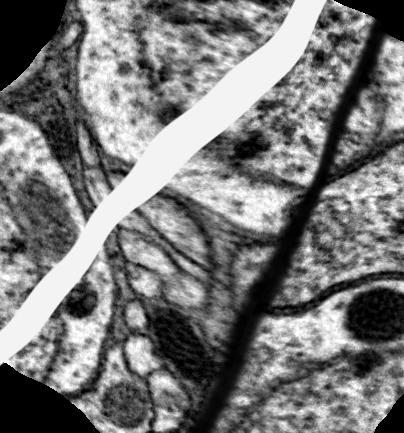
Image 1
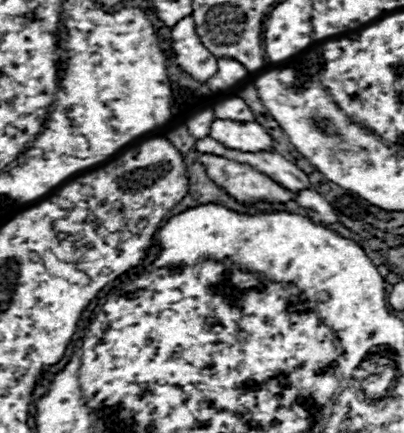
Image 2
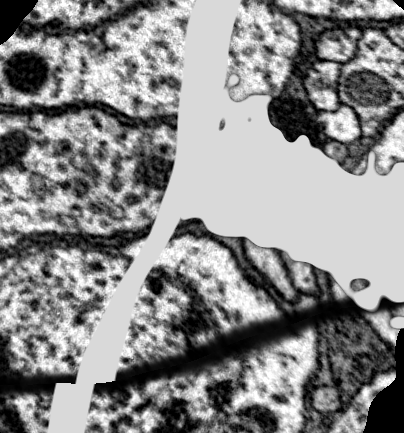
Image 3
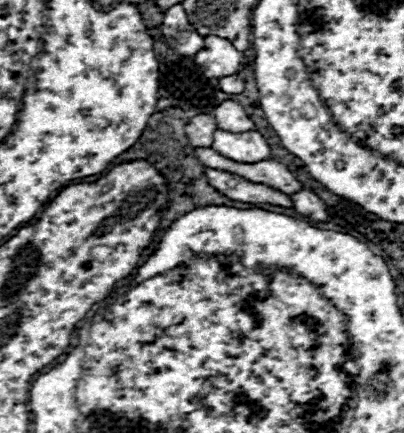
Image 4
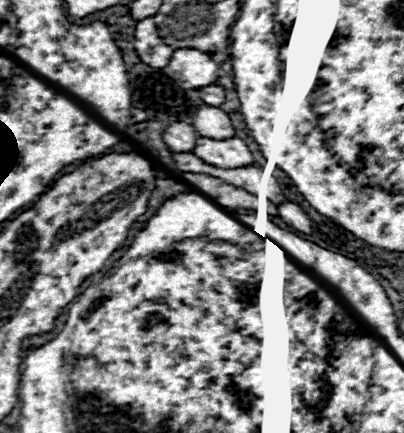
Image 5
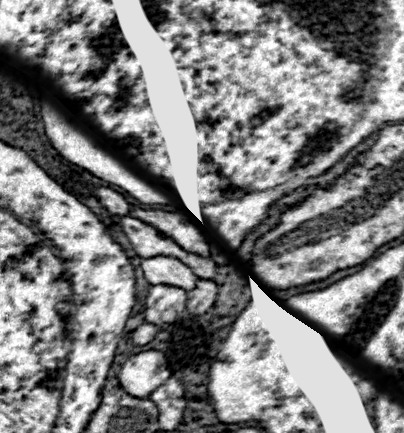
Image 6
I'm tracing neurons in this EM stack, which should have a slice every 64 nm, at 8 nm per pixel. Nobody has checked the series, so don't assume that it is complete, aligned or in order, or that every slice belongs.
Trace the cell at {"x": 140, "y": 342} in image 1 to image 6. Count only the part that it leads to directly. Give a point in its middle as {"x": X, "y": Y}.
{"x": 141, "y": 374}

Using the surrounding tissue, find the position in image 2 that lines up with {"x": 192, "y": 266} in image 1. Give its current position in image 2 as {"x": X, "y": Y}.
{"x": 211, "y": 150}

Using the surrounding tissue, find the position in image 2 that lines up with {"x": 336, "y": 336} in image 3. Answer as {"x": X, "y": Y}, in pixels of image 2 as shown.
{"x": 383, "y": 241}

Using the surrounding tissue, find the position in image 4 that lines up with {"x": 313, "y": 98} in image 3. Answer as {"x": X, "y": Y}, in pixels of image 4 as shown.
{"x": 184, "y": 53}

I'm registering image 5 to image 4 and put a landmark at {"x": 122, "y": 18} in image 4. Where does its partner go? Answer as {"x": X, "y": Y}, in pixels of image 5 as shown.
{"x": 95, "y": 29}

